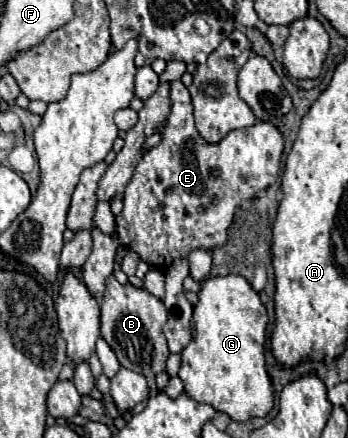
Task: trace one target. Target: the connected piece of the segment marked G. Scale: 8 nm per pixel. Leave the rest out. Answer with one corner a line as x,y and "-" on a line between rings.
215,276
215,278
205,280
205,284
203,284
203,288
199,292
199,302
197,302
197,306
193,310
193,340
181,352
183,362
181,362
181,368
179,368
179,378
185,384
185,394
189,398
197,400
197,402
205,402
205,404
213,406
217,412
229,414
229,418
235,420
235,422
247,422
251,418
265,418
269,414
269,410
273,408
273,386
271,386
271,378
269,378
269,374
265,370
265,334
267,334
267,322
269,322
267,310
261,304
259,294
251,288
251,284
243,276

